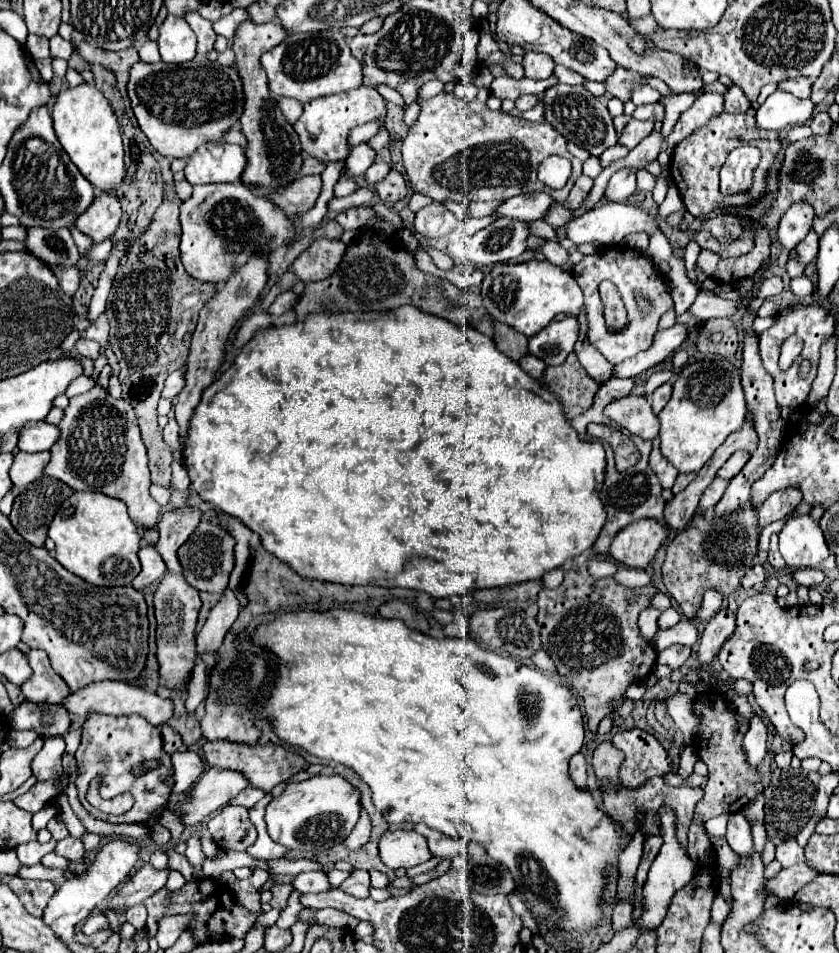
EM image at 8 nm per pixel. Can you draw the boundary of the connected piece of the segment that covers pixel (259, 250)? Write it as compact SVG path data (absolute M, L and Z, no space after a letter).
M243 182L193 186L193 196L181 204L181 226L183 226L183 236L181 236L179 250L181 250L181 262L187 270L187 274L195 280L209 282L215 286L227 282L229 276L235 270L239 270L239 266L243 266L251 256L255 256L255 254L271 256L271 254L275 254L275 250L279 246L291 242L297 236L295 228L291 226L289 216L273 202L255 194Z

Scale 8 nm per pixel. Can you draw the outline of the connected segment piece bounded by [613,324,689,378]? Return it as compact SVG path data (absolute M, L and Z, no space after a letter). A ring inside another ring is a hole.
M675 324L669 330L659 330L655 334L655 342L649 350L633 356L631 360L625 360L621 364L613 366L613 376L621 376L621 378L635 378L641 372L649 370L655 364L661 364L667 356L671 356L675 350L679 350L679 346L685 342L689 330L685 324Z

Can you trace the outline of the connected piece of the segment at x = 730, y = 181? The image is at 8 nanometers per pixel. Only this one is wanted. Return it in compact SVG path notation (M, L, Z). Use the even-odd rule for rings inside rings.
M740 146L732 150L720 169L720 191L723 194L735 194L747 190L759 158L760 151L753 146Z

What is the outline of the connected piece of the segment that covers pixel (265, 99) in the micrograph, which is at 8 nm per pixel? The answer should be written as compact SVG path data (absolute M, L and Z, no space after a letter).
M271 20L267 24L255 24L255 22L243 22L233 38L233 52L237 58L237 70L243 80L243 92L245 92L245 112L241 116L243 134L247 136L247 168L241 176L243 182L253 186L273 186L281 188L295 178L299 178L301 168L301 144L299 136L295 136L293 126L289 126L281 114L281 110L275 106L277 98L267 88L267 76L261 66L261 56L269 50L273 50L283 38L287 38L287 30L279 20Z

